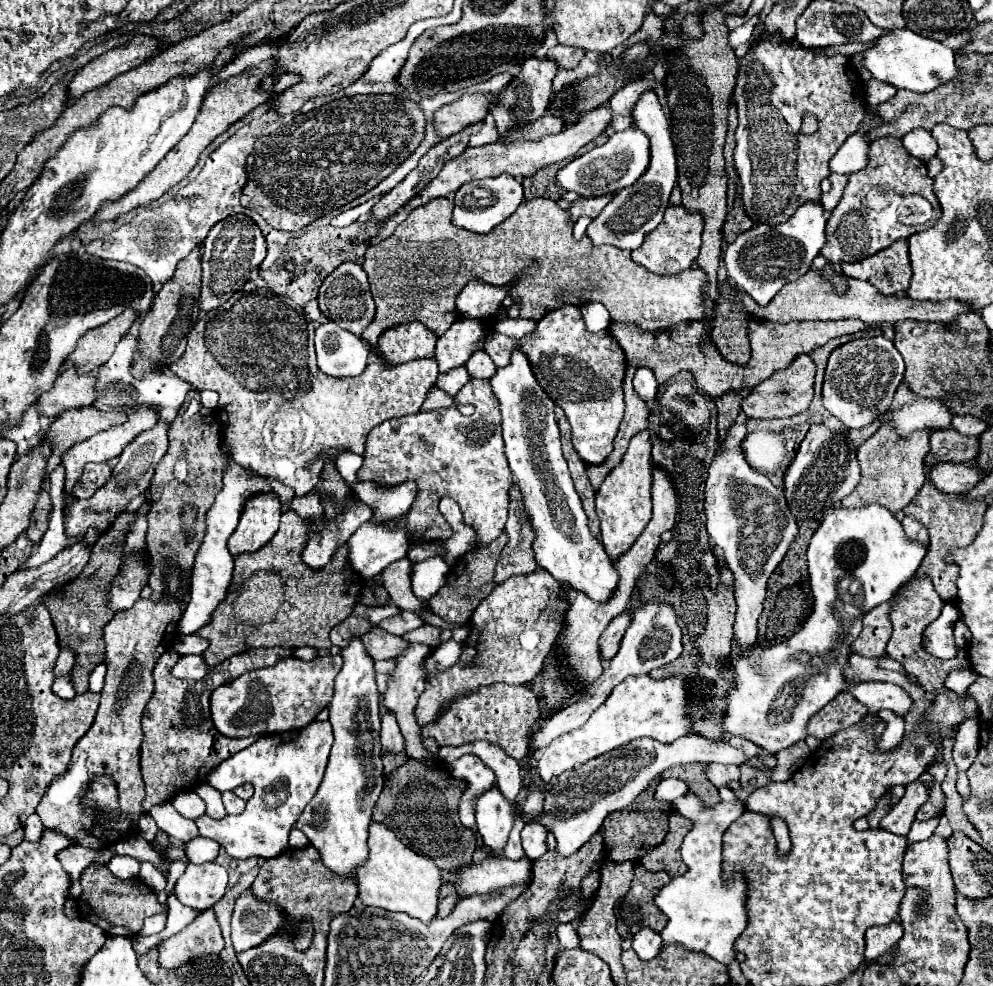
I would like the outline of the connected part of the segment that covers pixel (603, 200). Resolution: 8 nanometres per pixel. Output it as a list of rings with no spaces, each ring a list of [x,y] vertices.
[[[598,196],[598,198],[580,198],[572,204],[570,208],[570,214],[572,214],[572,220],[578,220],[580,216],[590,216],[590,218],[596,218],[602,208],[610,202],[612,196]]]

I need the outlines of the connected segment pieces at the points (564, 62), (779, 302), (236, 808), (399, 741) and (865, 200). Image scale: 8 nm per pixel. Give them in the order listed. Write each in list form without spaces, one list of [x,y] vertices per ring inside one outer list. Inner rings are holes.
[[[558,44],[548,50],[548,58],[554,60],[558,64],[558,68],[564,68],[564,70],[574,70],[580,64],[580,60],[584,58],[584,54],[586,52],[582,48],[564,46],[564,44]]]
[[[814,270],[800,276],[798,282],[788,282],[784,288],[770,300],[766,308],[760,308],[754,304],[754,300],[740,290],[740,294],[734,294],[740,298],[740,304],[746,308],[750,316],[756,316],[760,320],[768,322],[792,322],[792,320],[838,320],[838,318],[858,318],[862,322],[902,322],[902,320],[918,320],[918,322],[954,322],[960,314],[974,312],[972,306],[958,302],[958,300],[942,300],[942,302],[928,302],[928,300],[912,300],[904,294],[884,296],[880,294],[872,284],[860,282],[854,278],[848,278],[850,292],[846,296],[838,296],[832,290],[832,284],[826,284],[822,276],[818,276]]]
[[[224,792],[222,800],[224,800],[224,806],[226,806],[228,814],[242,814],[244,812],[246,802],[242,798],[238,798],[234,792]]]
[[[392,712],[382,716],[380,736],[382,736],[382,752],[404,752],[404,738]]]
[[[876,138],[870,146],[868,168],[848,176],[844,196],[834,208],[830,222],[826,224],[826,244],[820,254],[832,264],[858,262],[888,248],[898,238],[909,238],[916,232],[931,228],[940,214],[940,204],[934,196],[932,178],[928,178],[926,164],[914,158],[904,148],[900,138]],[[904,196],[922,196],[930,206],[934,206],[932,220],[924,224],[900,224],[898,204],[902,204]]]

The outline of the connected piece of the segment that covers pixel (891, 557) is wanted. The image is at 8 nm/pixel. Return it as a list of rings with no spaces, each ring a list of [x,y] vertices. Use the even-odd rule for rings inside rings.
[[[880,504],[864,508],[836,506],[826,512],[808,546],[814,608],[812,604],[790,606],[790,590],[776,590],[776,584],[768,584],[760,626],[782,628],[782,640],[786,640],[778,640],[779,644],[769,648],[755,644],[750,650],[737,645],[734,639],[731,641],[732,656],[726,664],[726,674],[732,688],[724,694],[724,732],[746,738],[776,754],[804,740],[808,736],[808,720],[844,690],[868,706],[868,716],[876,716],[872,724],[862,726],[870,738],[880,736],[886,728],[886,722],[878,718],[880,710],[890,708],[896,716],[906,716],[912,698],[902,692],[900,686],[886,682],[848,684],[842,668],[848,662],[850,644],[862,630],[864,614],[874,606],[888,602],[896,590],[916,574],[926,552],[928,544],[910,540],[902,522]],[[796,626],[800,628],[792,634],[792,628]]]

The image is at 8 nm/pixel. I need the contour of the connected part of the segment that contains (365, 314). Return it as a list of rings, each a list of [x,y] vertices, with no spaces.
[[[344,262],[340,264],[330,276],[326,276],[326,280],[322,282],[320,290],[318,290],[318,306],[322,310],[322,314],[336,322],[340,328],[350,330],[356,336],[362,336],[362,332],[366,330],[366,326],[372,322],[374,318],[374,300],[370,294],[370,286],[368,286],[368,278],[364,268],[358,262]]]

